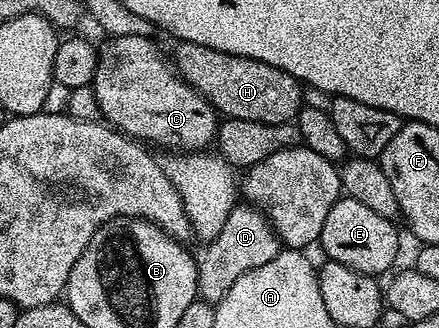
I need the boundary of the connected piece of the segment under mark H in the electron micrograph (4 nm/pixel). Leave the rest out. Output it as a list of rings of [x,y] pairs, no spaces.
[[[179,41],[176,46],[175,57],[173,53],[173,64],[179,70],[179,76],[188,81],[214,107],[216,113],[224,118],[249,119],[253,123],[285,123],[286,121],[294,122],[299,116],[299,111],[304,106],[304,86],[293,75],[269,63],[261,63],[257,59],[249,59],[241,55],[229,55],[225,51],[217,51],[201,43]]]

